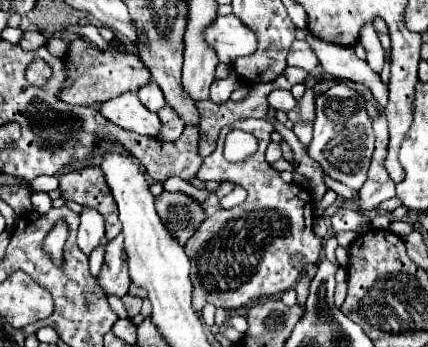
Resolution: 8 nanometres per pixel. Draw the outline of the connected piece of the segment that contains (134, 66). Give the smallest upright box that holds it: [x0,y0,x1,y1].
[59,36,151,106]

